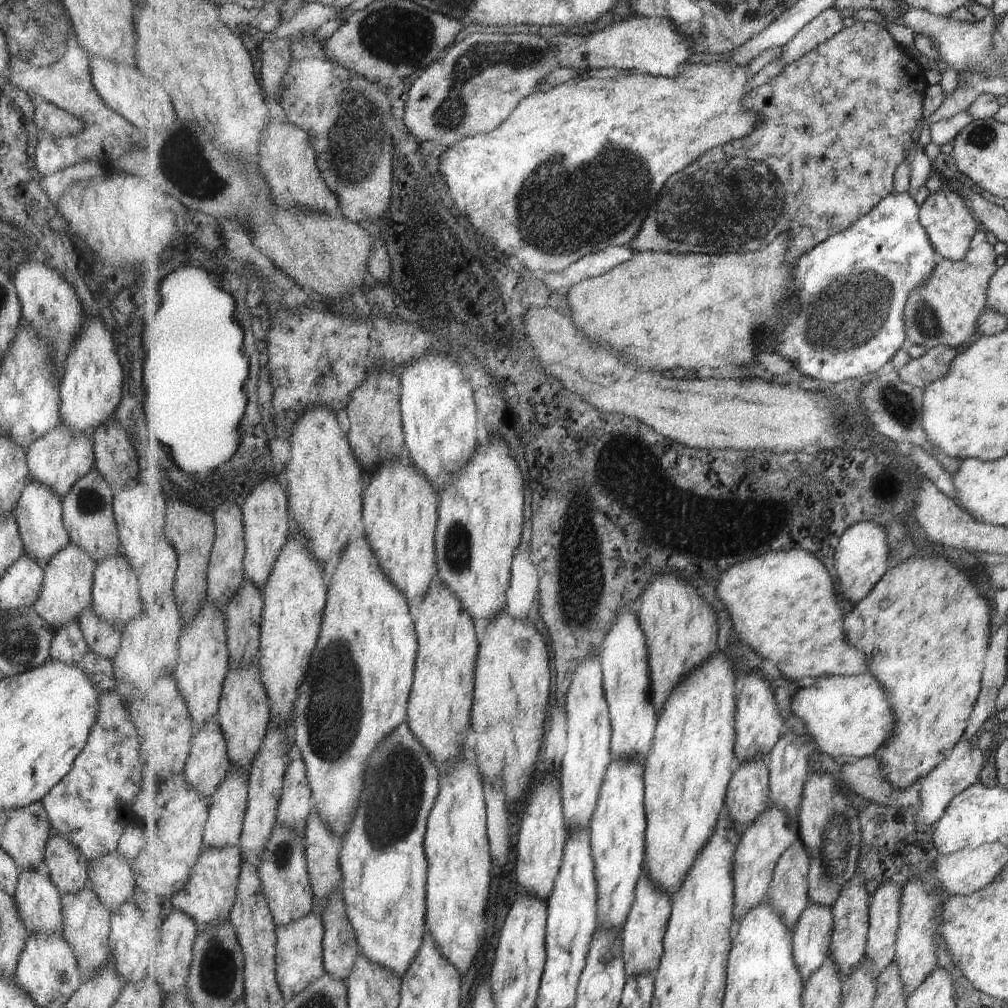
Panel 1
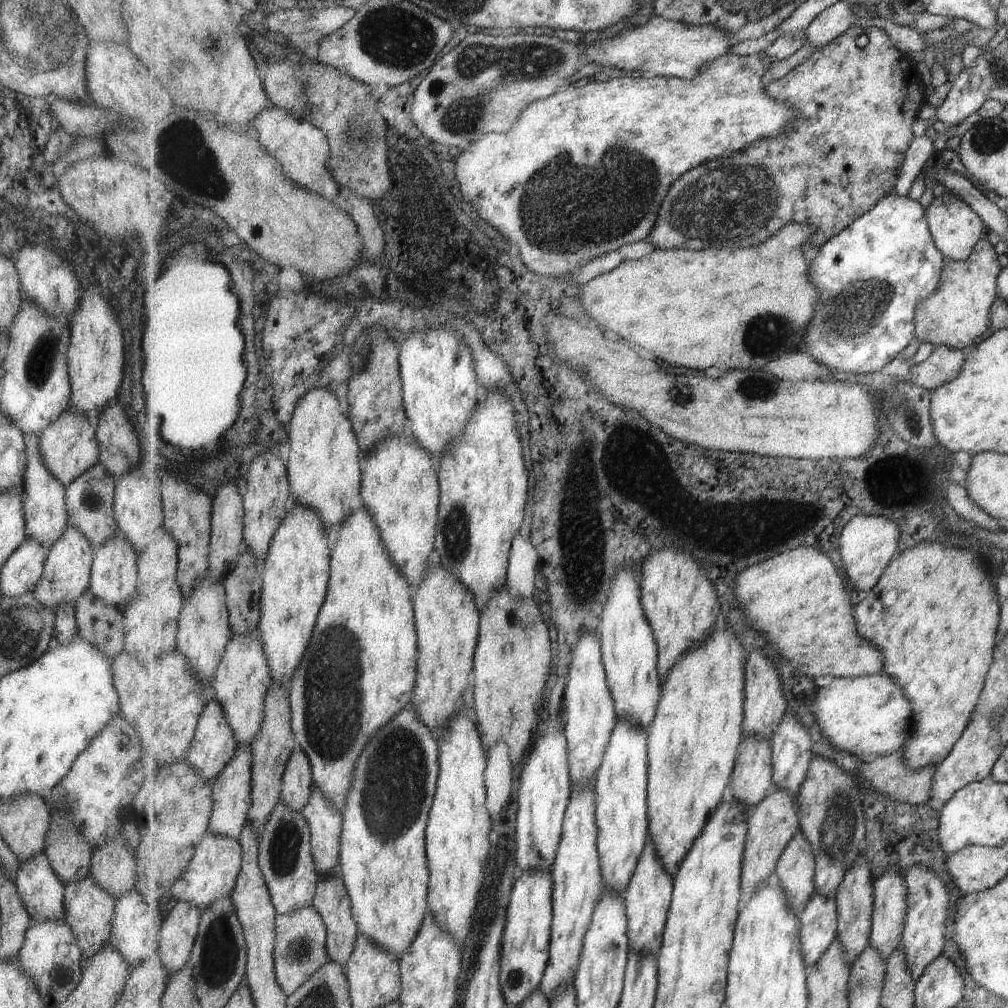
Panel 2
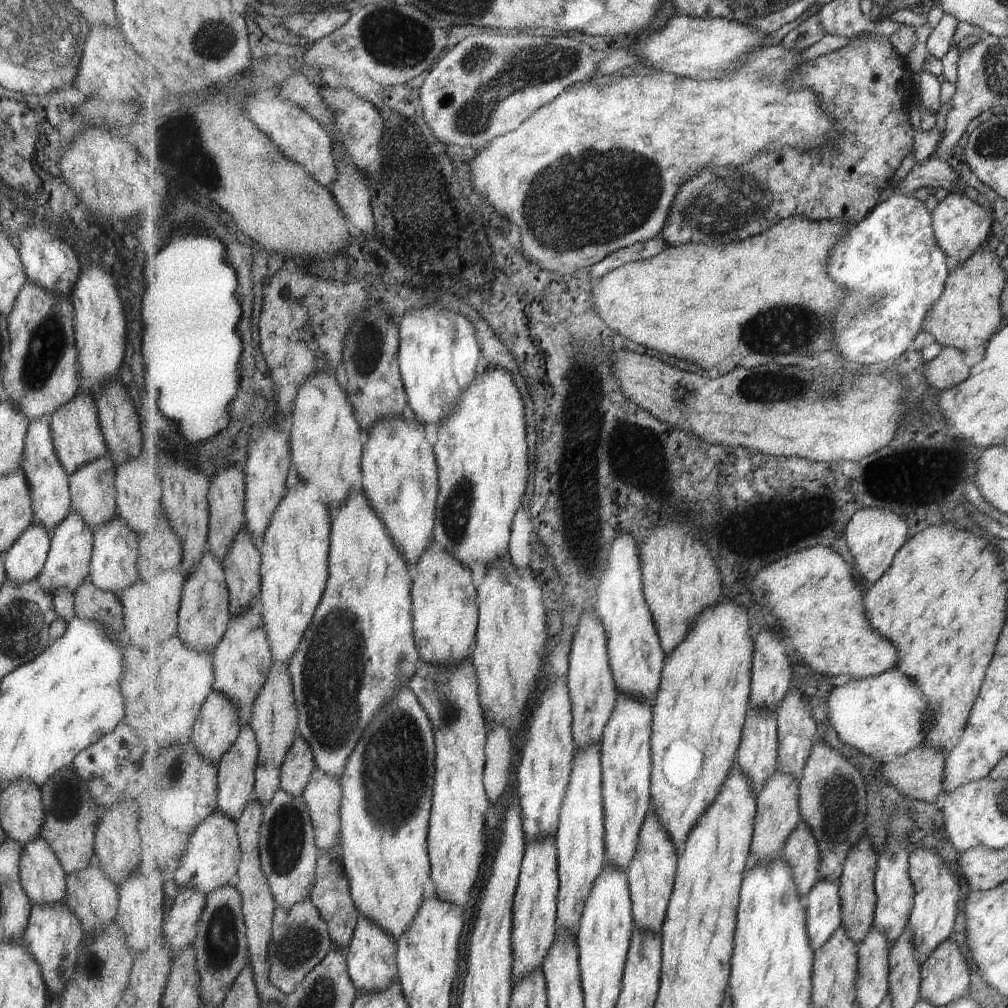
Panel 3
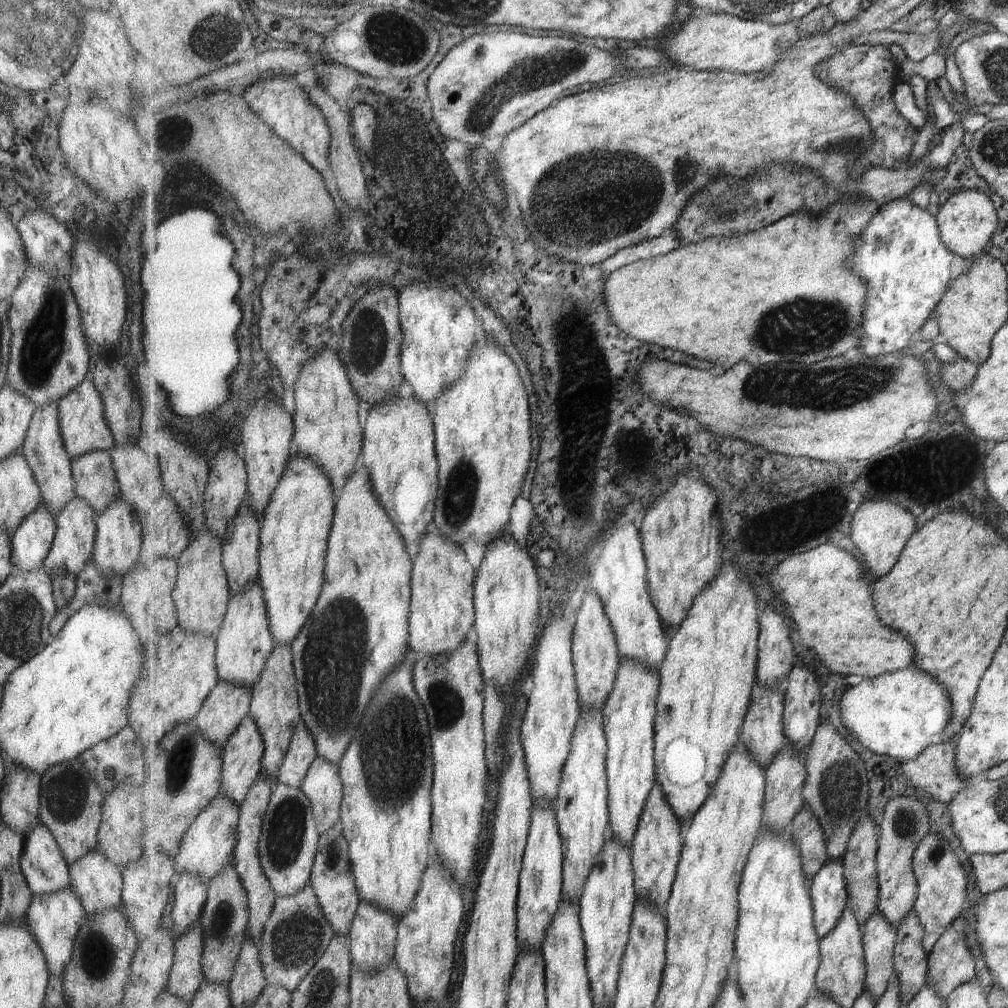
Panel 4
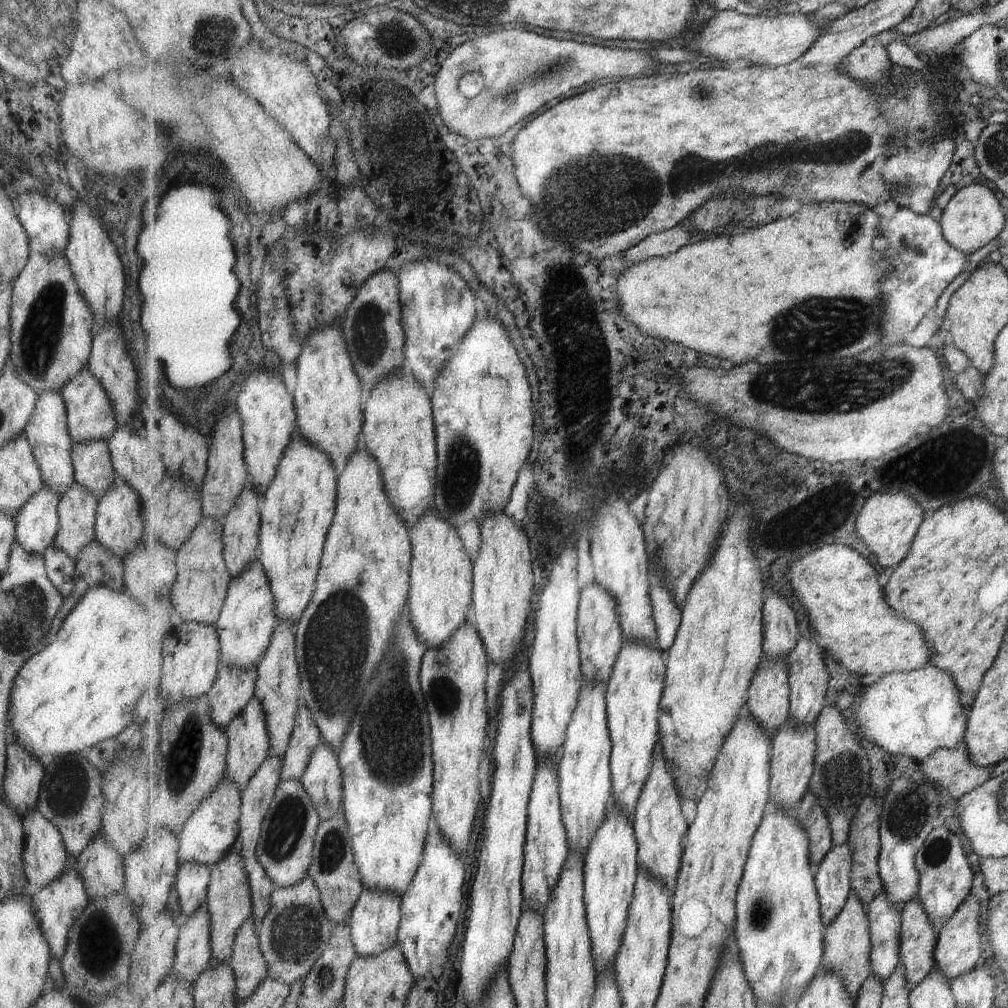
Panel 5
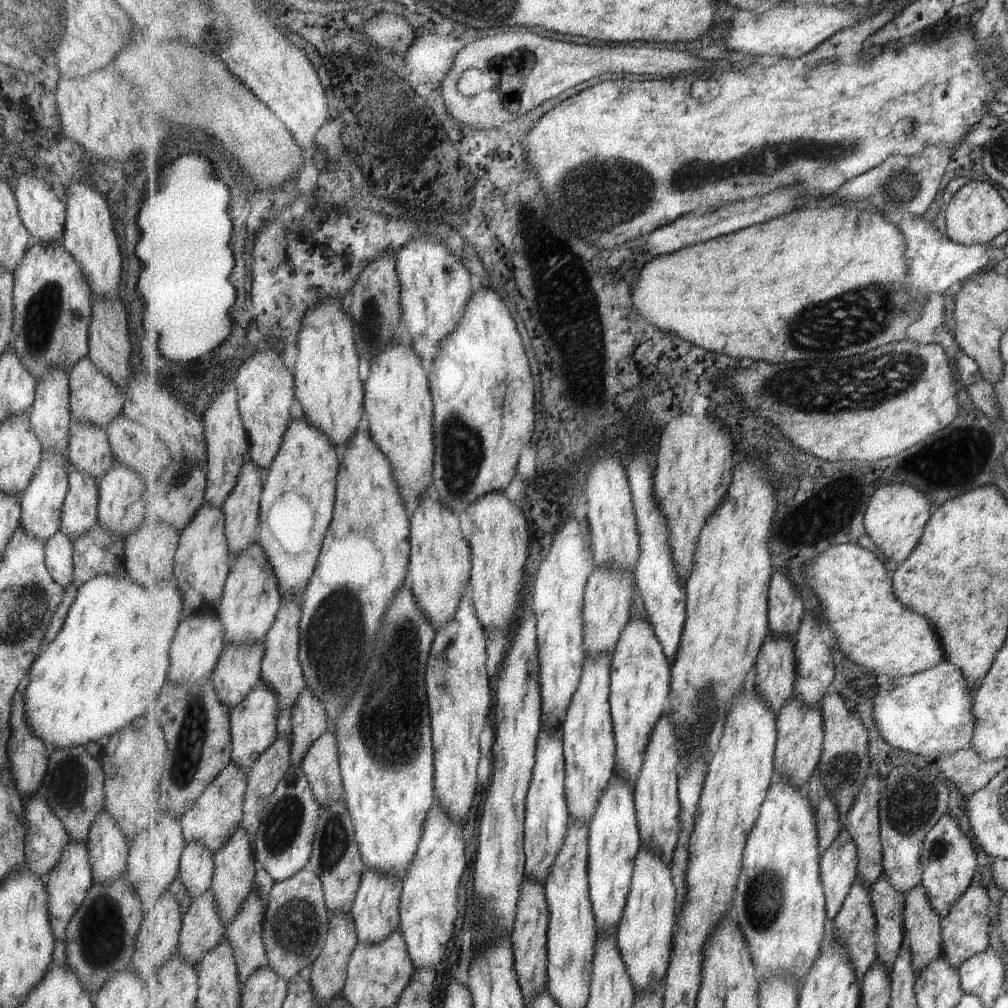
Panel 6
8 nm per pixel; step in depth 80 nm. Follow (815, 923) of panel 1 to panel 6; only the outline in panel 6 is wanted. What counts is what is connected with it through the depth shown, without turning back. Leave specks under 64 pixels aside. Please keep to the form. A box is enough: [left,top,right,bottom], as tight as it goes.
[821,829,859,923]

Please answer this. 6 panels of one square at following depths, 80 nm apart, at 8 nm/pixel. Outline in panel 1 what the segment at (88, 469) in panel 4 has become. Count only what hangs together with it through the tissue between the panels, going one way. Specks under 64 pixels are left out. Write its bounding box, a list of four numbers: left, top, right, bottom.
[61,466,122,564]

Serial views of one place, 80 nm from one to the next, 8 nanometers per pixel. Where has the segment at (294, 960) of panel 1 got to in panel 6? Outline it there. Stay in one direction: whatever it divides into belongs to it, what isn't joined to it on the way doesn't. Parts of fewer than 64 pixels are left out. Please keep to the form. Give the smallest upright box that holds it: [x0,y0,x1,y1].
[264,867,330,980]

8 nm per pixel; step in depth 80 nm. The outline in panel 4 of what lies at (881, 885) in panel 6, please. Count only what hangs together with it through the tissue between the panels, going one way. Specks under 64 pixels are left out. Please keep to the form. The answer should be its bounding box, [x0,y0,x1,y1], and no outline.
[863,910,898,1003]

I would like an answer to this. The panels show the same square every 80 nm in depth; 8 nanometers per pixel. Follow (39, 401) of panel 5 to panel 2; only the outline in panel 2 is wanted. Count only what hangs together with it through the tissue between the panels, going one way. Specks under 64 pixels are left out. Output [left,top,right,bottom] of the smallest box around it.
[20,433,66,550]

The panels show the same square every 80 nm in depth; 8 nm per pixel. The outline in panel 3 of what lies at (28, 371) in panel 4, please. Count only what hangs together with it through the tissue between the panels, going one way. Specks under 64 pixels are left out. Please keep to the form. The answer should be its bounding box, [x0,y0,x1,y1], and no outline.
[2,280,80,421]

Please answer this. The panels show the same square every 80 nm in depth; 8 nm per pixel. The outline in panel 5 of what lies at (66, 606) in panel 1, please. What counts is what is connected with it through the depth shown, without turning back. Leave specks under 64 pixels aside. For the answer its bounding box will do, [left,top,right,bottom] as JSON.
[52,483,97,560]

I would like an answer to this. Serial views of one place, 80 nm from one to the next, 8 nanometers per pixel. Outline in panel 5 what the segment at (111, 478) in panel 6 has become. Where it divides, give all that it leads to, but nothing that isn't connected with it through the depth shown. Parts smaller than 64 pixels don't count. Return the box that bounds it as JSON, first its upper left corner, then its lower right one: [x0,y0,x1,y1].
[94,477,142,559]

